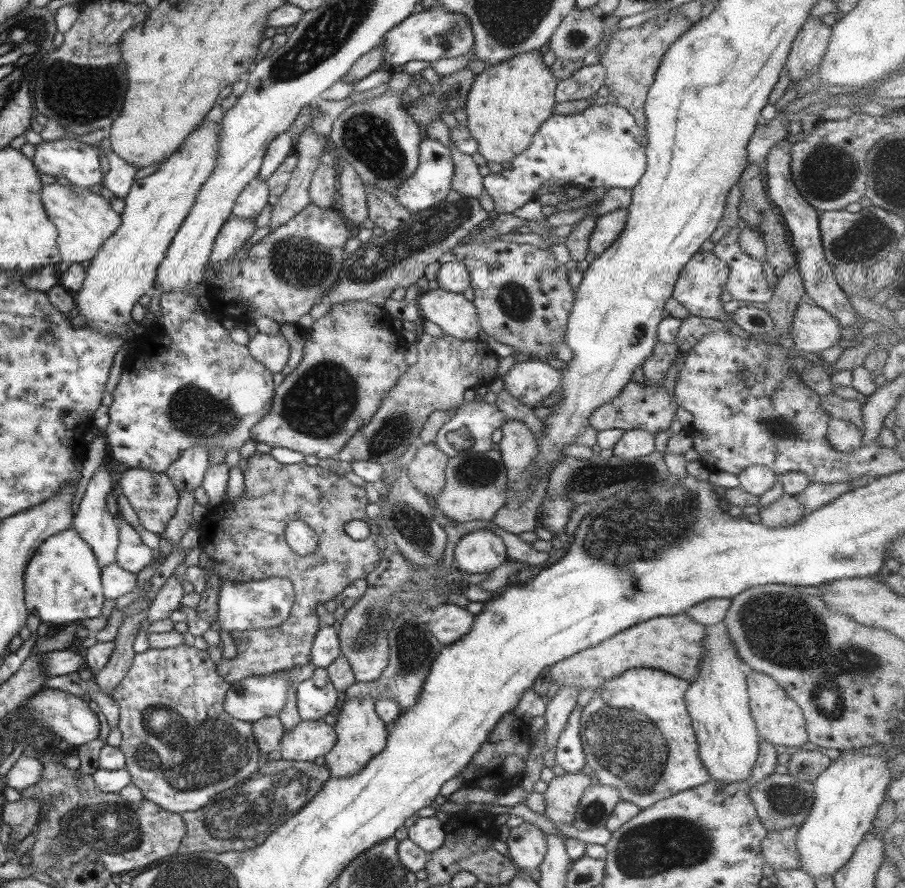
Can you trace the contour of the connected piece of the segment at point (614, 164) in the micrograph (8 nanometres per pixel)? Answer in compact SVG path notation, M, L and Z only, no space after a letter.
M591 105L574 115L552 115L532 139L532 144L517 154L500 173L483 178L484 192L496 205L495 211L510 214L534 200L534 192L546 180L566 180L566 184L583 184L596 188L634 188L647 167L647 132L620 105Z

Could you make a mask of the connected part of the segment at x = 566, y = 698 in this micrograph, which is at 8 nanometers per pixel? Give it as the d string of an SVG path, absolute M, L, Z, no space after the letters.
M572 686L560 687L560 690L547 702L547 710L544 718L546 719L546 746L545 750L555 748L558 737L562 734L570 714L574 711L577 704L579 692Z

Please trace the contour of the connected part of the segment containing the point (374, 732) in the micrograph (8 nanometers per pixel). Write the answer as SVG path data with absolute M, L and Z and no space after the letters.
M368 696L348 698L333 728L338 735L336 745L324 756L325 766L332 778L346 778L358 774L370 763L370 760L386 749L386 740L389 735L387 725L376 715L375 701Z

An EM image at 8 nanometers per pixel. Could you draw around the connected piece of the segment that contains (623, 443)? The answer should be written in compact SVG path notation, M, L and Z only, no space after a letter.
M644 430L625 431L613 448L614 458L623 462L648 456L655 451L654 433Z

